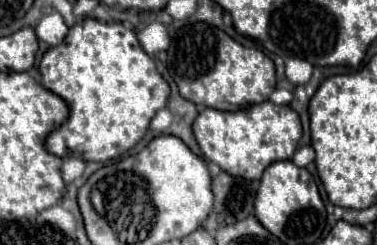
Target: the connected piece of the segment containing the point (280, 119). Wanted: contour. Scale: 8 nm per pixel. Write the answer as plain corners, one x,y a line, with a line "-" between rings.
271,100
251,104
237,112
205,108
193,122
195,138
207,160
221,166
231,176
259,180
263,170
277,162
289,160
301,138
301,120
291,106
277,106

